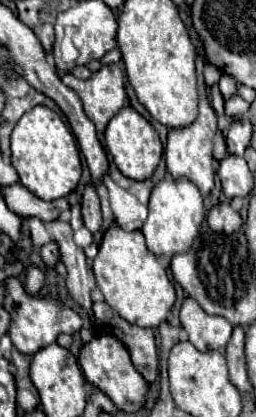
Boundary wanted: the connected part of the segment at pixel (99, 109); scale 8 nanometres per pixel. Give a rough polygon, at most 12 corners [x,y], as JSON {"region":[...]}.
{"region":[[103,65],[71,87],[103,143],[127,97],[121,67]]}

